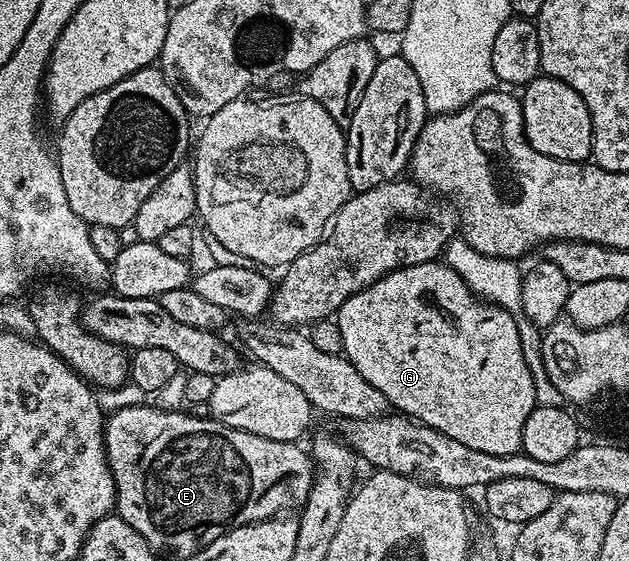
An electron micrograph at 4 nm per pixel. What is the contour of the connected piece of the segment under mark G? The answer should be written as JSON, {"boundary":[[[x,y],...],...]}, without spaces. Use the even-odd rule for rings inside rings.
{"boundary":[[[434,260],[414,266],[404,266],[402,270],[383,276],[375,284],[355,292],[355,296],[348,298],[337,310],[335,321],[339,332],[343,332],[344,357],[349,359],[355,372],[359,372],[363,380],[367,380],[367,384],[379,388],[379,392],[387,396],[389,405],[394,411],[438,430],[443,436],[459,440],[460,444],[475,448],[478,452],[508,455],[516,454],[521,450],[523,424],[527,424],[527,416],[531,416],[534,406],[537,405],[537,397],[535,396],[535,380],[531,380],[531,368],[527,368],[527,360],[523,360],[521,333],[517,328],[518,319],[510,311],[496,306],[494,302],[486,302],[484,298],[477,297],[473,289],[461,279],[457,272],[445,265],[444,261]]]}

